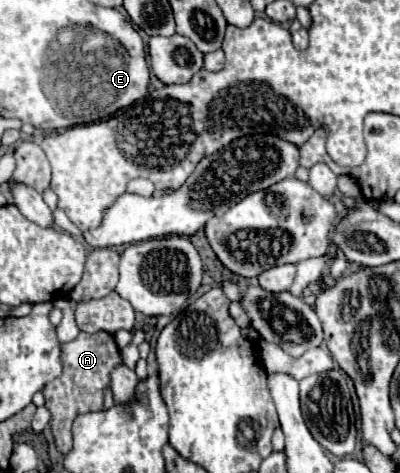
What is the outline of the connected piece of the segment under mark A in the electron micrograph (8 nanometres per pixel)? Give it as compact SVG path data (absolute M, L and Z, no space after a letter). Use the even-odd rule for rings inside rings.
M80 333L74 341L62 343L62 365L64 371L58 379L50 381L42 393L46 397L46 407L52 413L52 435L56 441L56 449L66 457L72 451L72 421L80 413L88 411L102 411L104 403L104 389L110 387L110 373L122 365L120 349L110 333Z

